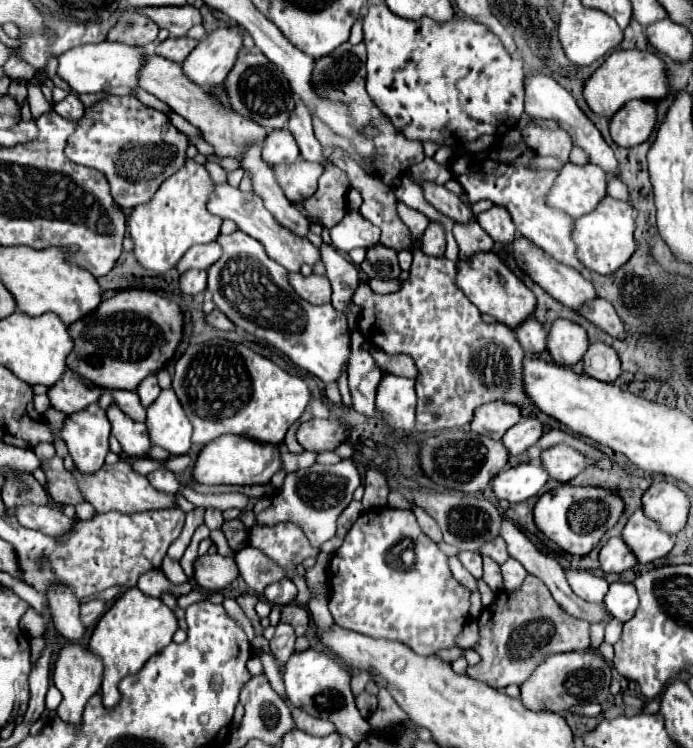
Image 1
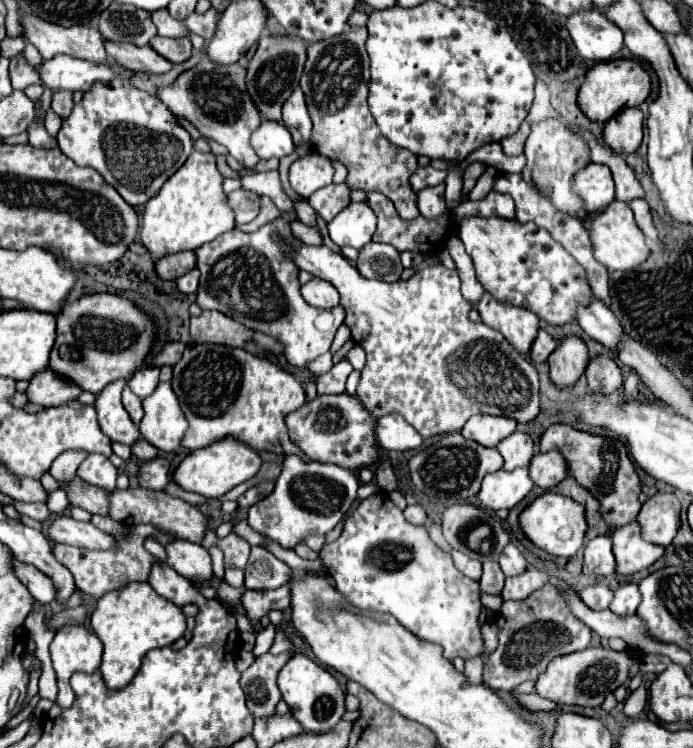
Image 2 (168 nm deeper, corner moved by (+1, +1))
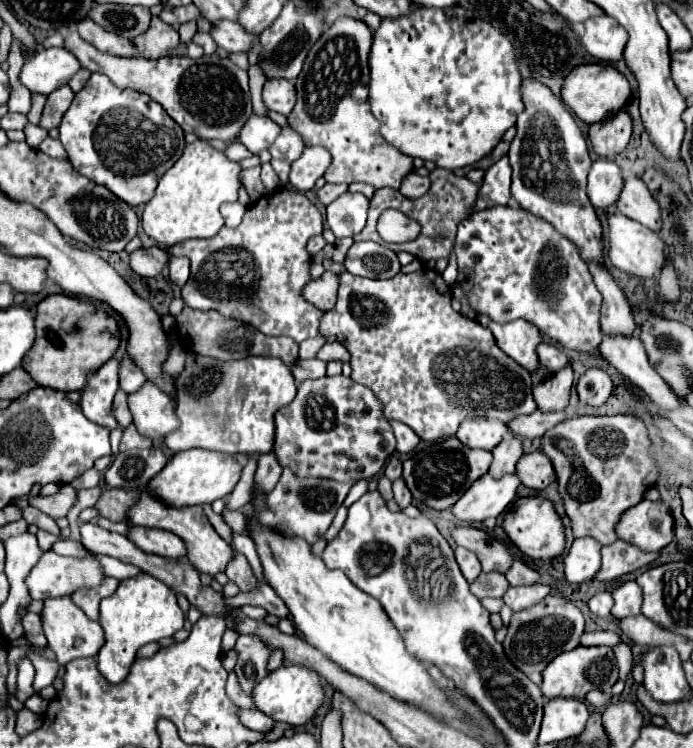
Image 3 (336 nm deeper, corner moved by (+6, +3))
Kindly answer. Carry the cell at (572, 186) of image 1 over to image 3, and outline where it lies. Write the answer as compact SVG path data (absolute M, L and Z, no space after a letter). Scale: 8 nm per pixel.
M610 160L592 162L588 174L588 198L594 208L612 206L622 190L622 174L620 168Z

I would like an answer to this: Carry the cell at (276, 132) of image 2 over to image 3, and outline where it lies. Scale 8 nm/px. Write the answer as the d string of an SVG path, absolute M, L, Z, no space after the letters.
M252 114L252 118L248 118L248 122L244 124L244 130L240 130L240 142L252 154L258 154L274 144L274 140L280 136L280 130L282 128L270 118Z

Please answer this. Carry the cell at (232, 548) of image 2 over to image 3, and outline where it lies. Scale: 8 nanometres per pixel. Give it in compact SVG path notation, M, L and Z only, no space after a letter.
M234 550L234 558L232 558L232 562L228 562L224 572L232 582L236 582L240 586L240 590L252 590L252 586L258 584L252 574L252 568L248 566L248 560L238 550Z

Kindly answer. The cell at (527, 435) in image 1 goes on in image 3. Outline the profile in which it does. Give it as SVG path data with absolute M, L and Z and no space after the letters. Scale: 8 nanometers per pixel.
M506 434L504 440L492 450L494 454L494 462L490 466L490 474L492 476L502 476L502 474L514 474L516 472L516 464L522 458L524 450L522 450L522 440L514 434Z

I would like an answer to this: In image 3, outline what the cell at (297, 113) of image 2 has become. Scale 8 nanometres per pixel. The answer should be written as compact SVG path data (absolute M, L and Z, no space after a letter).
M276 78L276 82L266 82L262 96L264 96L264 104L274 112L288 116L294 110L296 88L288 80Z

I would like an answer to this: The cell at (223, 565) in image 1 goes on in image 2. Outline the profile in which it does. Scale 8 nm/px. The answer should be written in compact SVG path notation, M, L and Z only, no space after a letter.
M177 538L173 540L173 544L165 544L165 552L167 566L171 566L175 572L189 578L191 582L201 584L213 576L211 556L203 546Z

